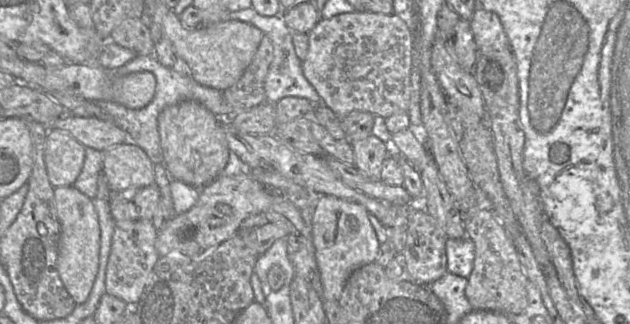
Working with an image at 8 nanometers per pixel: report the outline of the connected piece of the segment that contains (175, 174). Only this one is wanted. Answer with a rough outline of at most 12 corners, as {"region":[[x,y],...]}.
{"region":[[188,100],[157,120],[171,180],[200,189],[231,152],[222,118]]}

